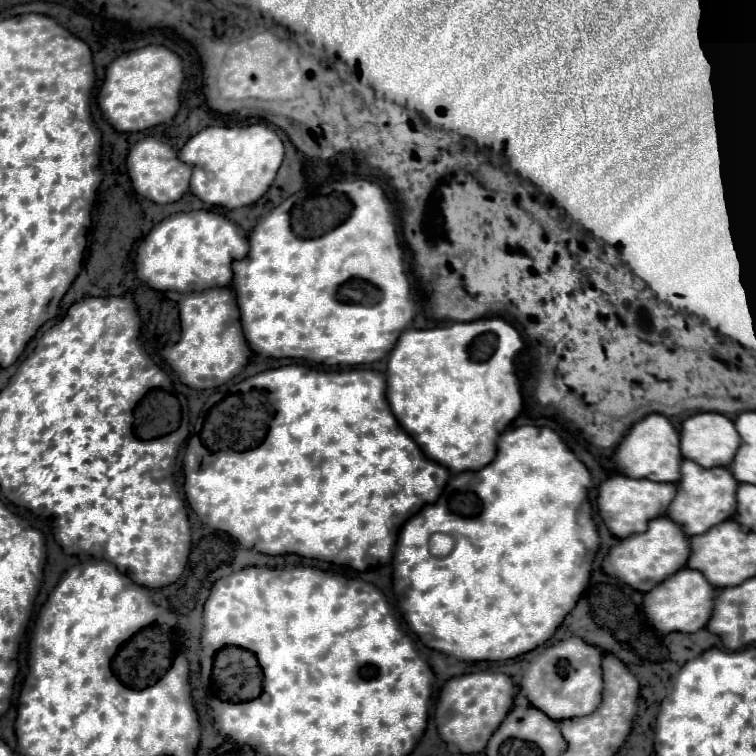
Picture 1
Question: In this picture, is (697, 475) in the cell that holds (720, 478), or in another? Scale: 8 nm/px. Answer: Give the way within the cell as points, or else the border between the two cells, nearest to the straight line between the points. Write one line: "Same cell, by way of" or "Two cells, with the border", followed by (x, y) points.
Same cell, by way of (719, 481)

